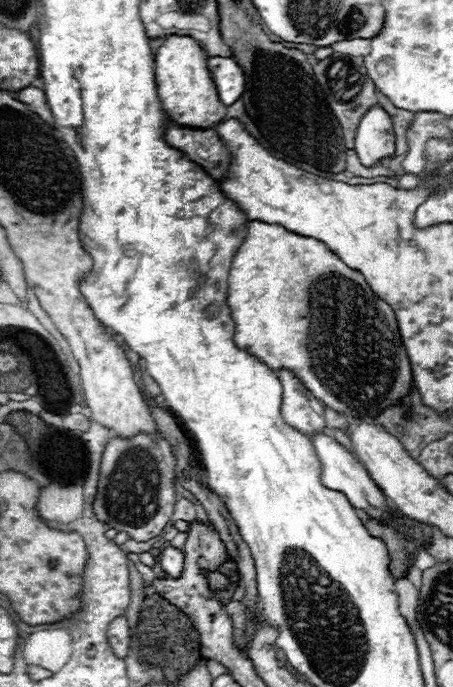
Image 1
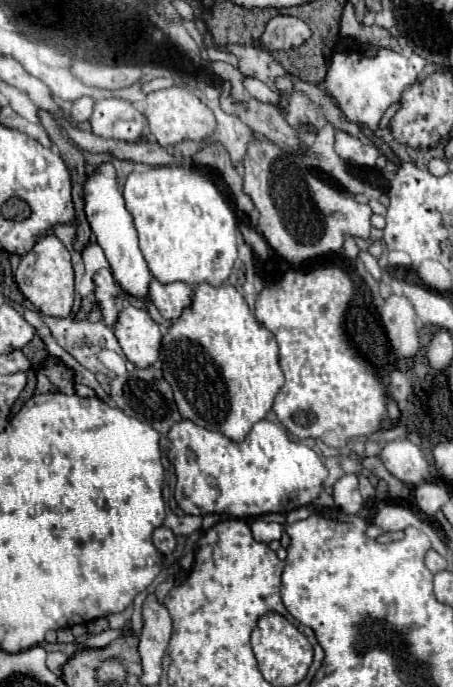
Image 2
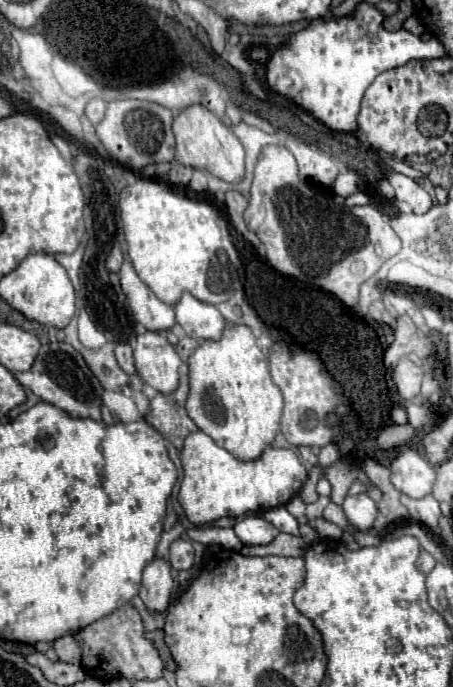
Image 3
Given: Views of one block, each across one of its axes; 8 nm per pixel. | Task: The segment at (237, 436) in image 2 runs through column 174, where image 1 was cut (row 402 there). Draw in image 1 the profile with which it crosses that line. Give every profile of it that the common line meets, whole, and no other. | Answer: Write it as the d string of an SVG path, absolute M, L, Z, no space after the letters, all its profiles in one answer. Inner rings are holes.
M252 220L252 222L248 222L246 240L244 240L244 244L240 246L240 250L234 256L228 284L230 284L230 288L228 288L228 306L232 308L232 318L236 322L234 344L240 350L246 350L250 356L256 356L260 362L264 362L274 372L280 370L280 368L290 370L318 402L332 408L334 412L344 414L344 416L364 418L366 422L370 422L372 418L376 418L382 412L382 408L388 408L392 404L400 404L400 400L410 392L410 388L412 388L412 368L410 368L406 348L402 344L402 336L398 332L394 310L390 308L390 304L386 304L382 298L378 298L370 290L370 286L366 284L364 276L358 270L348 268L336 254L332 254L326 248L326 244L322 244L322 242L318 242L314 238L304 238L304 236L292 234L292 232L288 232L288 230L284 230L282 226L276 226L276 224L266 224L266 222Z

